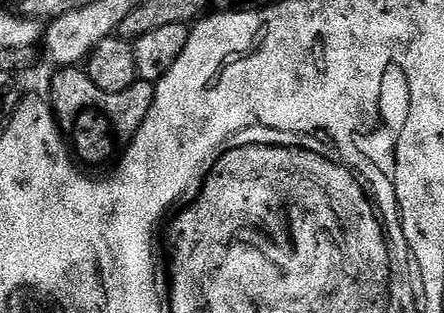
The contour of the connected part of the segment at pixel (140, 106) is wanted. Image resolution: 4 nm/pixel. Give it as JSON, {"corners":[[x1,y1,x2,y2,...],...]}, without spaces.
{"corners":[[70,66,58,70,48,88,48,95,55,103,53,114,59,133,63,137,72,136,70,144,73,149,78,149,77,160,87,165,125,149,152,106,154,89,153,83,137,79,132,86,128,86,128,90,120,94,104,94,90,81,85,71]]}

